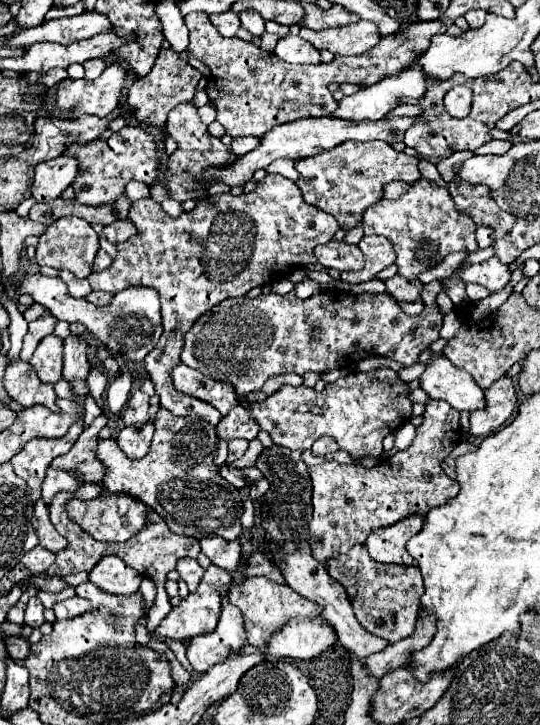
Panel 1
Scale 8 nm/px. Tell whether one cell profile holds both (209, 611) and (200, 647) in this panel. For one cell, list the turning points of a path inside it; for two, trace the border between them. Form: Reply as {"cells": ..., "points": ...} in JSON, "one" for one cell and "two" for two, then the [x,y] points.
{"cells":"two","points":[[187,643],[195,636],[205,635],[215,629],[220,618],[222,591],[227,590]]}

